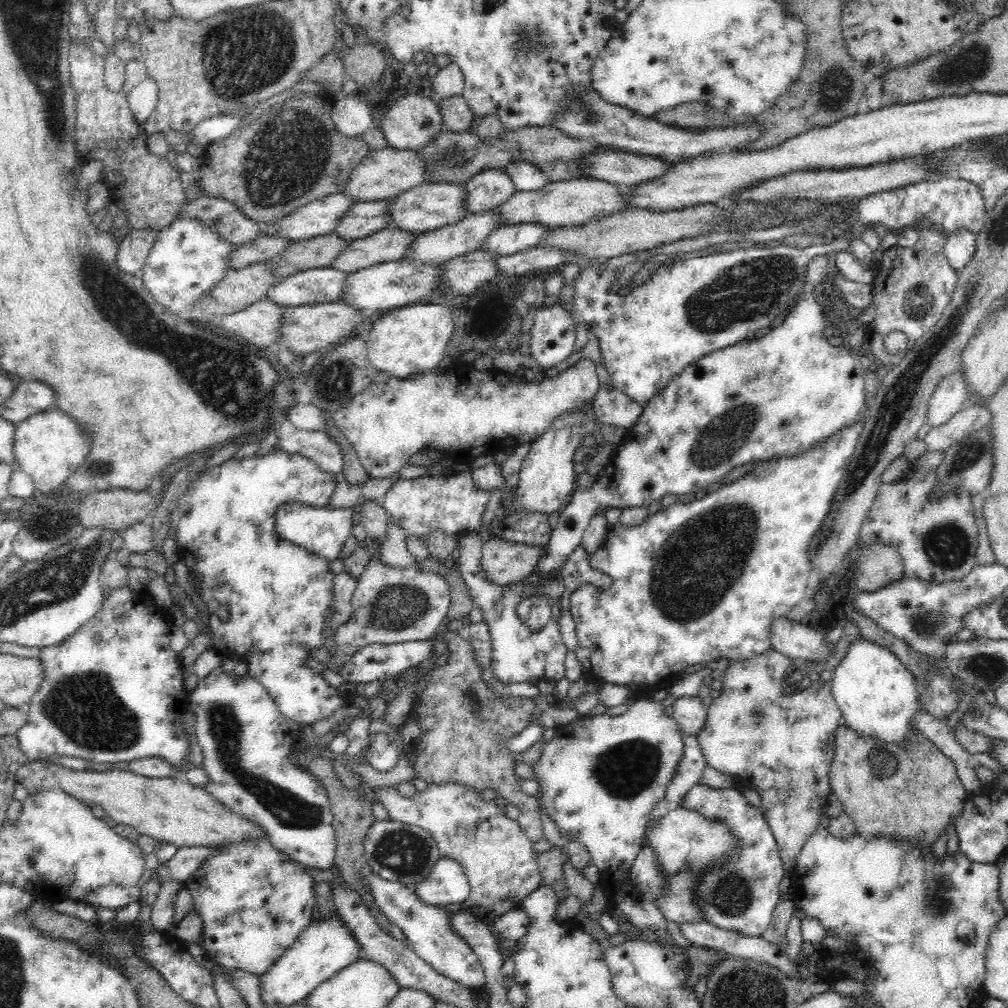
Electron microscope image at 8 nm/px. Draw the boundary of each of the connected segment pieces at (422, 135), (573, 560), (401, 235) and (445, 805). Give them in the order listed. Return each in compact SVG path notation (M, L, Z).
M410 93L398 99L385 114L381 127L389 146L396 150L422 148L445 129L439 105L434 103L430 97L422 97L417 93Z
M578 545L572 554L568 555L558 575L563 578L565 590L568 590L570 596L584 585L592 584L599 589L606 589L612 584L607 574L590 566L588 553L582 545Z
M395 228L382 230L368 238L351 241L331 267L340 272L353 273L380 263L399 261L405 258L416 240L418 235L409 231Z
M362 784L362 788L359 790L359 794L367 794L370 797L376 794L375 800L384 804L390 819L421 826L427 830L436 839L441 856L457 860L462 865L469 878L470 886L469 895L462 903L462 910L469 912L490 927L502 914L506 914L508 910L517 909L522 898L542 885L542 877L537 863L538 854L532 849L533 842L522 830L520 823L508 819L504 815L504 808L498 807L494 801L491 800L486 803L478 799L476 792L468 786L459 786L459 784L428 785L426 790L418 791L409 798L400 795L396 785L391 788L371 789Z

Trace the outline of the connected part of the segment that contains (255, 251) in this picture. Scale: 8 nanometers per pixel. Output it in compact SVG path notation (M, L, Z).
M262 235L250 244L236 247L234 253L231 254L229 265L232 269L238 270L262 261L266 262L273 256L286 252L292 243L292 240L280 236Z

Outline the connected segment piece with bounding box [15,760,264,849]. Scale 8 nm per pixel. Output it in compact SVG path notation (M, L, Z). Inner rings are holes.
M49 760L27 761L15 772L15 782L22 785L28 791L29 796L38 796L50 790L62 790L65 794L72 796L84 803L86 807L100 806L105 816L112 818L116 824L131 826L138 833L146 834L155 841L175 844L177 848L182 847L214 847L224 842L240 842L246 838L262 838L264 832L260 831L254 823L240 817L238 814L228 811L224 805L216 803L212 795L206 793L205 788L193 788L182 776L176 778L146 778L133 774L132 771L113 769L111 771L75 771Z

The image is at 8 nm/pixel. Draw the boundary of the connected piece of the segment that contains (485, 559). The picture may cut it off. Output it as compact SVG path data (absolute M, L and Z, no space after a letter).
M491 539L481 548L481 567L485 577L498 586L527 580L545 555L546 544L524 544L502 539Z

